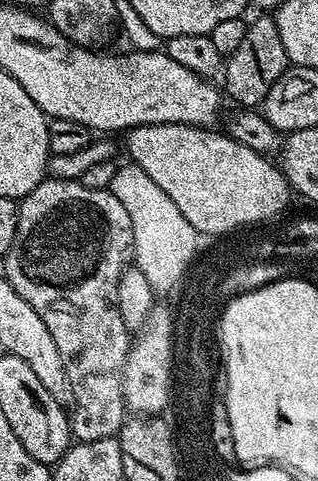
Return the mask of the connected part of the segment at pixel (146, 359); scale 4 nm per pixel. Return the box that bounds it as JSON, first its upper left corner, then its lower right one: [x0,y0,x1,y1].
[122,303,176,415]

